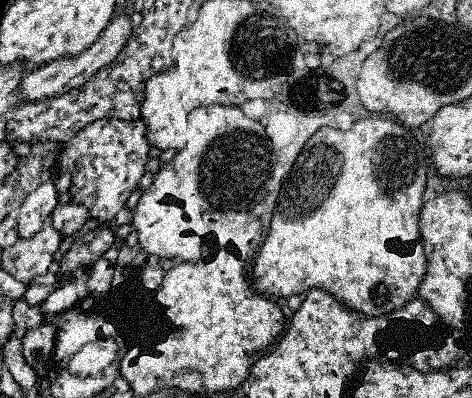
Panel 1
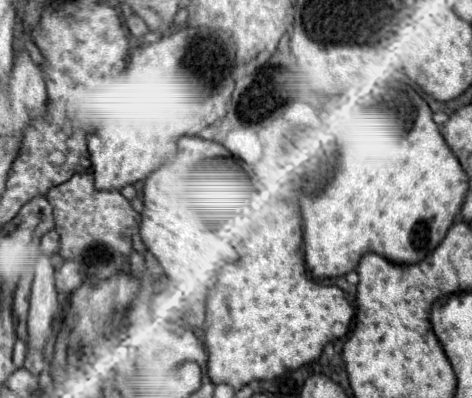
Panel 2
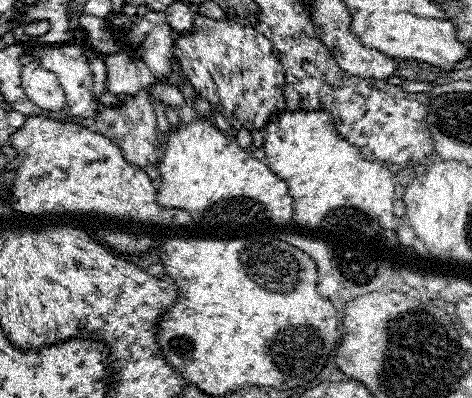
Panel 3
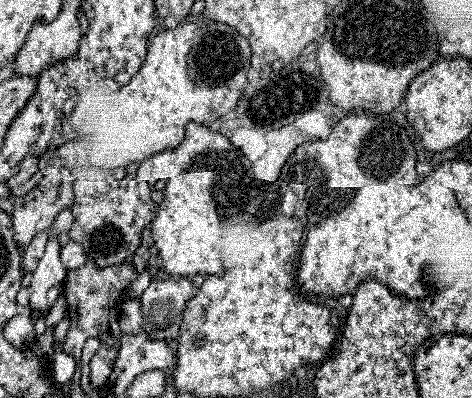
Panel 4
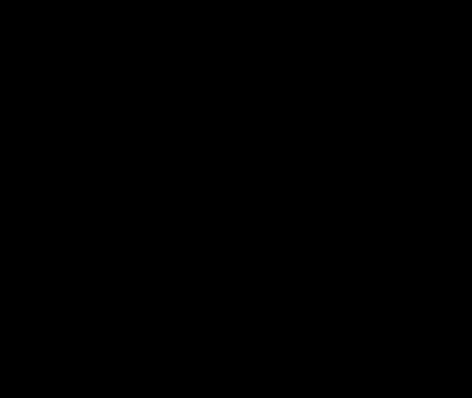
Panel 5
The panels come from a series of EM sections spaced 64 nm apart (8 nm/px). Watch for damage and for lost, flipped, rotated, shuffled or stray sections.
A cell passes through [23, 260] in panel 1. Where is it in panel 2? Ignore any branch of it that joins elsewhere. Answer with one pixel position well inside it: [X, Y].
[35, 364]

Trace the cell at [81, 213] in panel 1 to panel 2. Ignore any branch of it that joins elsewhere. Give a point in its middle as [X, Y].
[70, 276]

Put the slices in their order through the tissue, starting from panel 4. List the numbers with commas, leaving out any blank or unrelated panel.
4, 2, 3, 1

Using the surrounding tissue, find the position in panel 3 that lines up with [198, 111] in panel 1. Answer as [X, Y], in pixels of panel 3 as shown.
[284, 184]

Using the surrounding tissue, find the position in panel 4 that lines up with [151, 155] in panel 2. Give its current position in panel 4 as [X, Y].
[155, 134]

